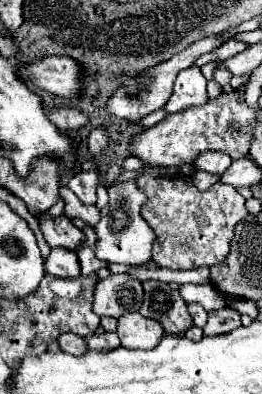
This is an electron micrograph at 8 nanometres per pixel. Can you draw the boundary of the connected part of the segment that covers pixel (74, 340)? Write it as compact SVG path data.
M64 332L64 334L60 334L60 336L58 336L58 344L60 344L62 350L66 350L68 354L74 354L74 356L86 352L86 344L84 344L84 340L82 340L78 334L72 334L72 332Z

